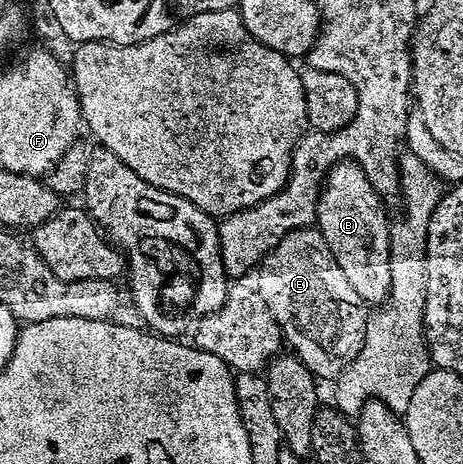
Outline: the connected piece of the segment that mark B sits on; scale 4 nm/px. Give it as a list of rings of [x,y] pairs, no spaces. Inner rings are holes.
[[[335,162],[326,173],[318,194],[316,228],[324,236],[336,264],[348,276],[363,303],[383,302],[390,292],[390,227],[383,195],[374,189],[359,162]]]

